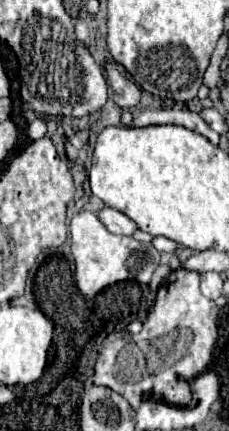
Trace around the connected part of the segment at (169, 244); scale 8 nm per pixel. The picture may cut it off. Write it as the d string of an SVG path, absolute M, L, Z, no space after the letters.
M158 236L158 238L154 238L152 240L152 244L154 244L154 248L158 250L158 252L176 252L176 248L178 248L178 244L174 242L174 240L170 240L170 238L164 238L164 236Z

